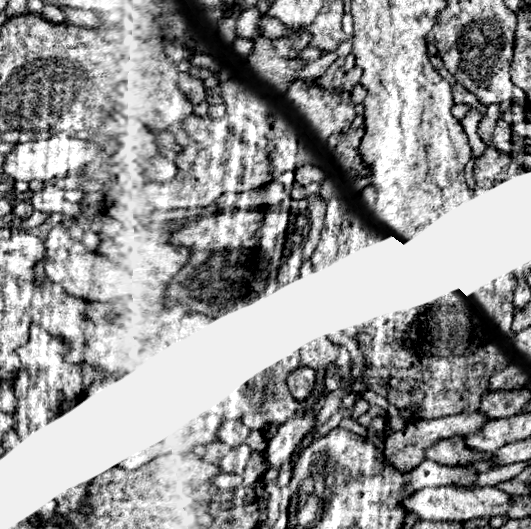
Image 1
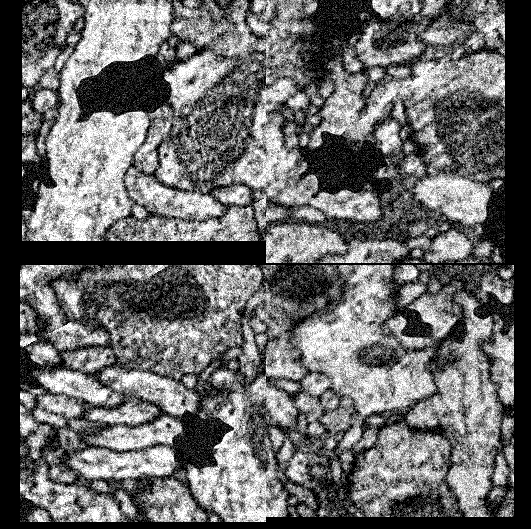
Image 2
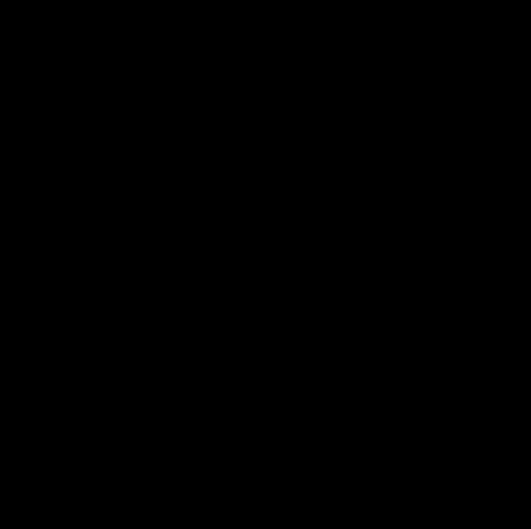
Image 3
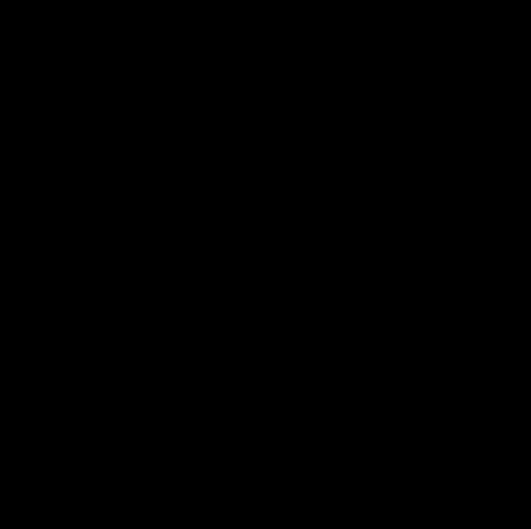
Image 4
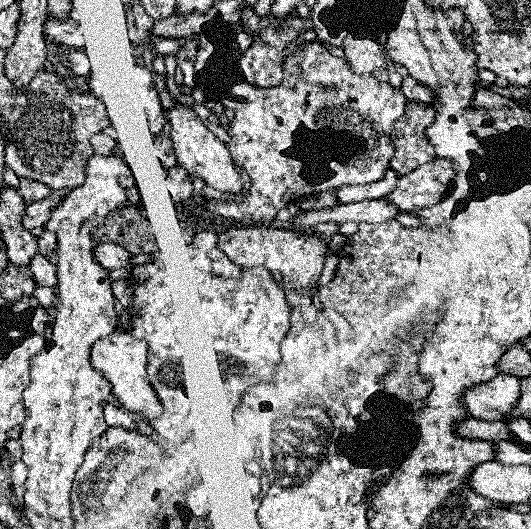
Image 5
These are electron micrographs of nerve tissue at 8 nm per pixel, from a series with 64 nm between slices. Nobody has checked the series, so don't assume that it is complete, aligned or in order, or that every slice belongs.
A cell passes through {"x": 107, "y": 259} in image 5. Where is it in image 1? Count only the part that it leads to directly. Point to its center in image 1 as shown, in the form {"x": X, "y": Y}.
{"x": 50, "y": 201}

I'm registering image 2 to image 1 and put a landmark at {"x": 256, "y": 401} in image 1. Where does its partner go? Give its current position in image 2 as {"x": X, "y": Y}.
{"x": 300, "y": 351}

